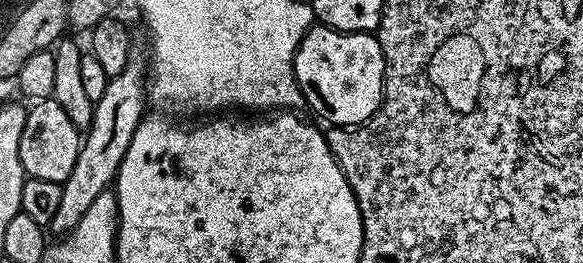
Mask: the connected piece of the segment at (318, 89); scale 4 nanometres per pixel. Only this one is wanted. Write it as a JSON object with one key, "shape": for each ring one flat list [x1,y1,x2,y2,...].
{"shape":[[314,25,304,34,292,63,304,103,340,129,355,129,375,115,384,99,384,54,380,40,367,31,336,31]]}

